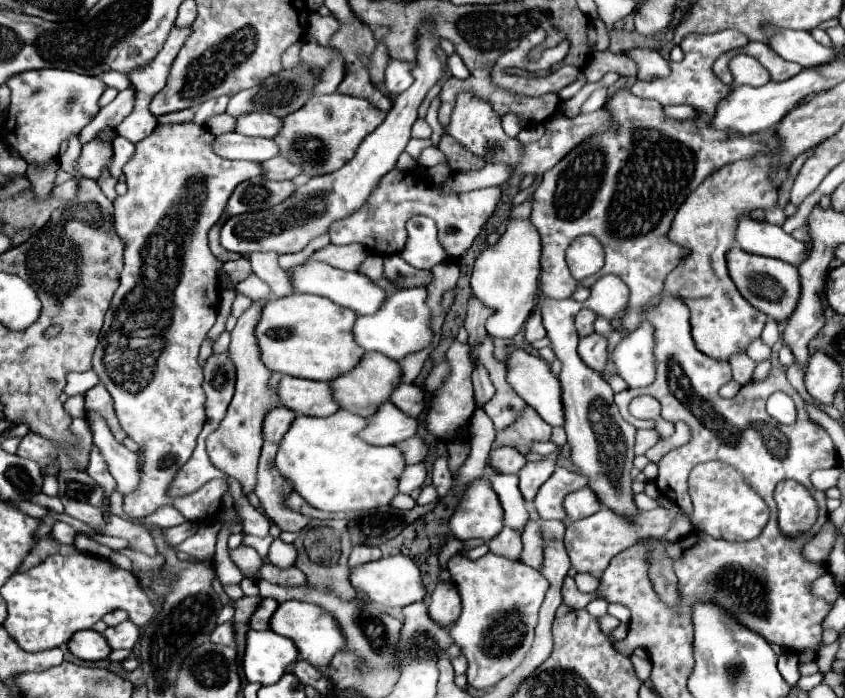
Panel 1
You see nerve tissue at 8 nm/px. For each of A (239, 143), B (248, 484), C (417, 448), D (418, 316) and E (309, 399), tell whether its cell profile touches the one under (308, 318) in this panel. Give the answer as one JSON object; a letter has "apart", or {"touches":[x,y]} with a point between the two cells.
{"A":"apart","B":{"touches":[256,340]},"C":"apart","D":{"touches":[354,338]},"E":{"touches":[304,377]}}

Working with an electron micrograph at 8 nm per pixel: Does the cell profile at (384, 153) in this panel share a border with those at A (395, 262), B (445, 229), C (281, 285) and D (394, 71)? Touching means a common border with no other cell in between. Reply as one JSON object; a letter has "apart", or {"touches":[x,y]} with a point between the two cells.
{"A":"apart","B":{"touches":[364,202]},"C":{"touches":[264,251]},"D":{"touches":[412,77]}}

